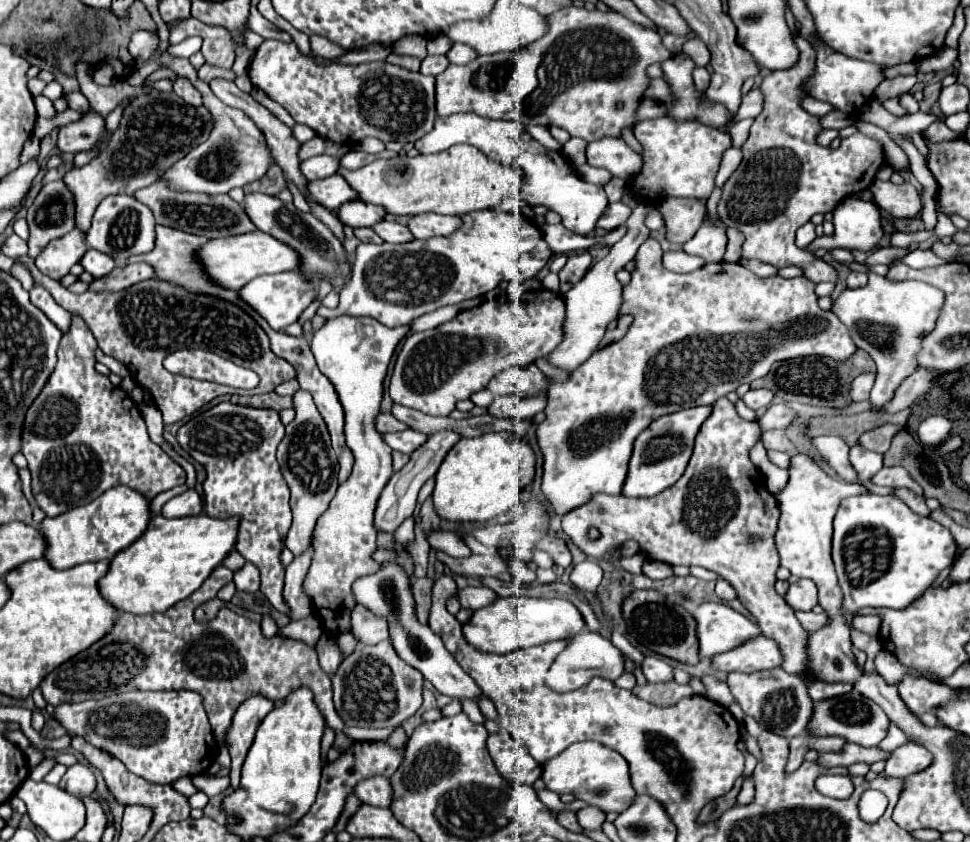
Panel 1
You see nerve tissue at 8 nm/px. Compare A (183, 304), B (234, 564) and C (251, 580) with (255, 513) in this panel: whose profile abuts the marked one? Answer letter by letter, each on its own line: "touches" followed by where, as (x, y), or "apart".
A: touches (198, 411)
B: touches (241, 554)
C: touches (259, 572)

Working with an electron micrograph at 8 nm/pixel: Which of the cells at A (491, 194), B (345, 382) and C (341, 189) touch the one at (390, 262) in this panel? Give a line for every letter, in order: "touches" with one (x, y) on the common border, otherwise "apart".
A: touches (472, 211)
B: touches (371, 317)
C: apart

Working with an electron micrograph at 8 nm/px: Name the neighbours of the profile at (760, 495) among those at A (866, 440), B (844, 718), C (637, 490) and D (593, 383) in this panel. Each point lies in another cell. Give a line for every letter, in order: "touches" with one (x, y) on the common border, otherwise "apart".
A: apart
B: touches (833, 697)
C: touches (683, 472)
D: touches (590, 499)

